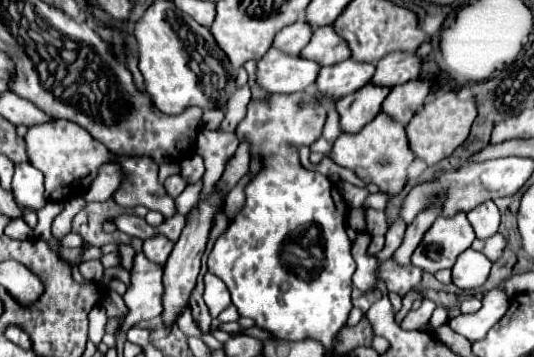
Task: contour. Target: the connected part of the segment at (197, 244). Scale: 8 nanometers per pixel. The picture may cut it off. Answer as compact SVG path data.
M215 188L213 196L207 200L207 202L201 202L199 200L199 208L197 210L191 210L187 214L189 222L185 226L185 230L181 232L181 238L177 240L177 244L173 246L165 266L163 266L163 312L161 312L161 320L165 326L173 326L177 322L177 316L183 312L183 308L189 304L189 296L191 296L191 290L195 288L195 280L197 280L197 274L199 274L199 266L201 266L201 254L205 250L205 244L207 244L207 236L209 236L209 228L211 228L211 220L215 216L215 212L221 208L221 198L219 198L219 192Z

